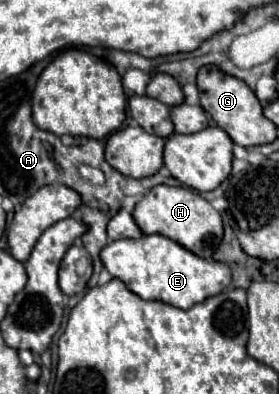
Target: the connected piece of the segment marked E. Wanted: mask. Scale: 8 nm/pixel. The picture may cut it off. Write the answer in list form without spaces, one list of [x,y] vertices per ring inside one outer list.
[[[145,234],[137,240],[115,240],[103,248],[101,260],[113,278],[123,280],[125,286],[143,300],[161,300],[183,310],[223,292],[231,284],[231,268],[225,262],[199,258],[161,234]]]

